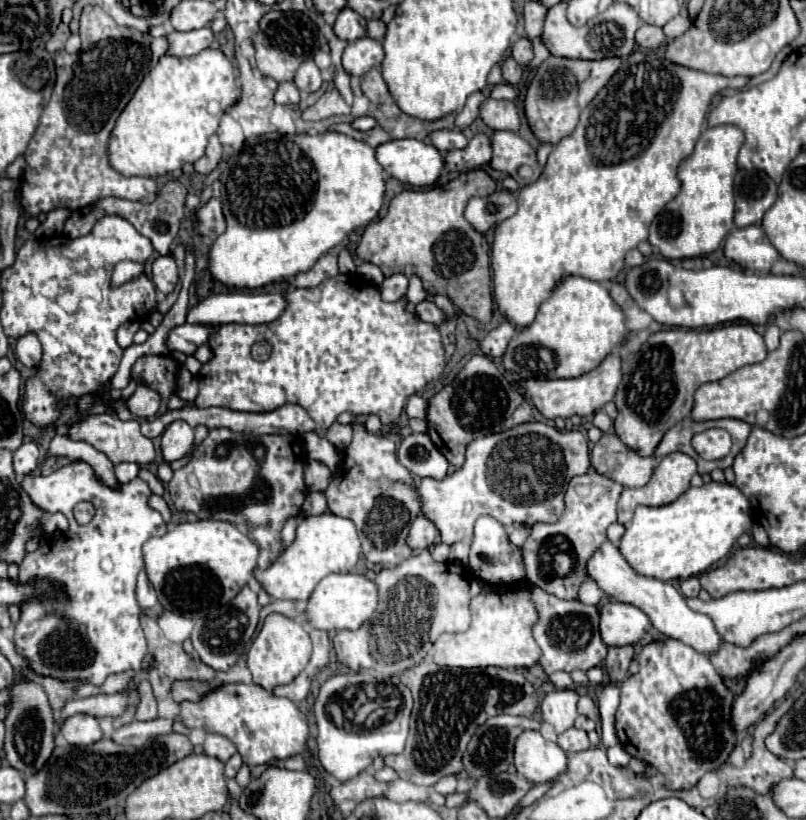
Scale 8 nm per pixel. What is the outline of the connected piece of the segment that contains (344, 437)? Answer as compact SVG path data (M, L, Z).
M334 423L334 425L328 429L326 439L328 439L332 445L336 445L336 449L344 451L344 449L352 443L352 433L354 433L352 425L340 425L340 423Z

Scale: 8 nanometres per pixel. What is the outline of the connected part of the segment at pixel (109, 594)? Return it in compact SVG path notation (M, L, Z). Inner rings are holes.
M76 461L76 463L66 465L46 477L28 475L28 477L24 477L22 487L28 491L30 499L40 509L46 509L50 513L56 513L56 511L64 513L70 521L70 529L62 539L58 539L50 547L42 545L34 553L28 553L24 557L24 561L20 563L18 577L20 579L50 577L66 587L68 599L54 601L52 609L40 609L40 603L22 605L20 607L22 617L14 631L16 647L22 651L24 657L30 659L32 669L36 673L58 677L58 679L80 679L80 681L88 681L92 685L102 685L108 675L118 675L128 669L140 669L142 659L146 655L146 639L144 639L144 633L140 627L142 609L136 603L134 589L136 589L136 575L144 567L142 545L150 537L164 535L168 531L168 525L162 519L162 515L146 505L146 501L150 497L148 485L136 477L134 481L122 485L120 491L112 491L94 479L92 467L88 463ZM80 501L90 501L96 509L92 521L86 525L78 525L76 519L72 517L72 507Z

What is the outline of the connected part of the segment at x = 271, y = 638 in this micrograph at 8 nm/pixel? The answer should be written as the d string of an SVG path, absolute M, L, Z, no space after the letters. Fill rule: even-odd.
M272 613L266 617L260 633L256 635L248 651L248 669L252 673L254 683L270 691L276 685L290 683L308 665L310 655L312 655L312 643L306 629L290 617Z

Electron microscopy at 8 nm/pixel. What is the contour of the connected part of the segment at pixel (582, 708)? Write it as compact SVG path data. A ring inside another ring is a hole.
M582 695L582 697L578 699L578 713L580 713L580 715L586 715L586 717L594 717L594 711L596 711L594 701L592 701L588 695Z

